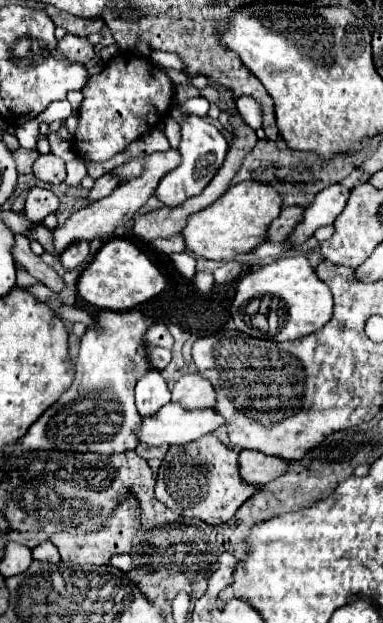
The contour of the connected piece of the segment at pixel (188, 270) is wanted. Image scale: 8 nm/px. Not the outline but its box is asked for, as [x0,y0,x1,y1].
[169,253,195,279]

